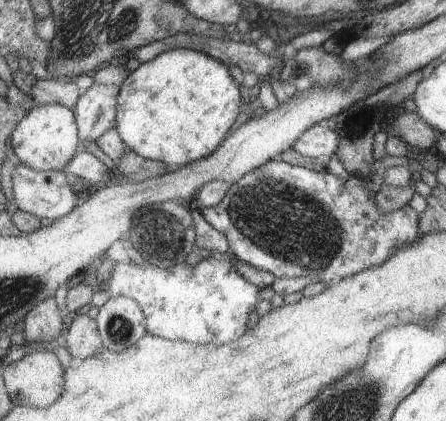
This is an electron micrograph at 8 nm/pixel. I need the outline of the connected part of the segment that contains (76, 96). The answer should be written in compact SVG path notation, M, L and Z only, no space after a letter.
M44 79L44 81L36 81L30 95L36 107L38 105L66 105L70 109L76 109L80 99L86 95L86 89L82 89L78 81L62 83L54 79Z

